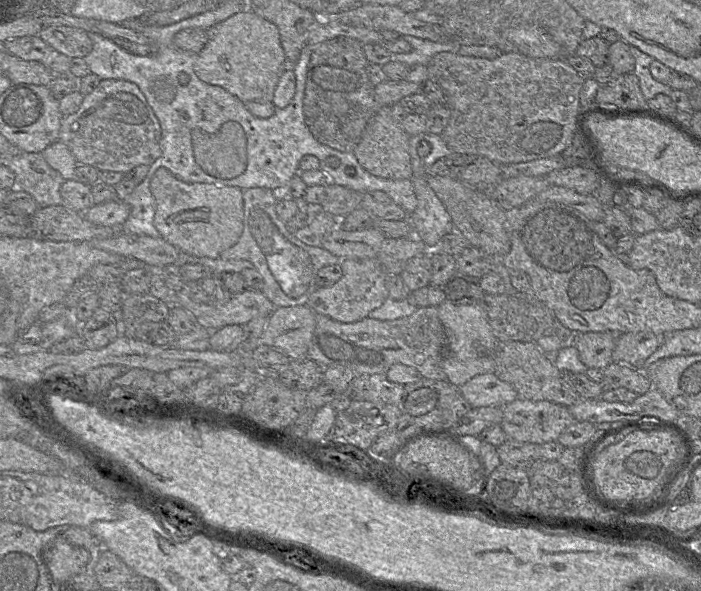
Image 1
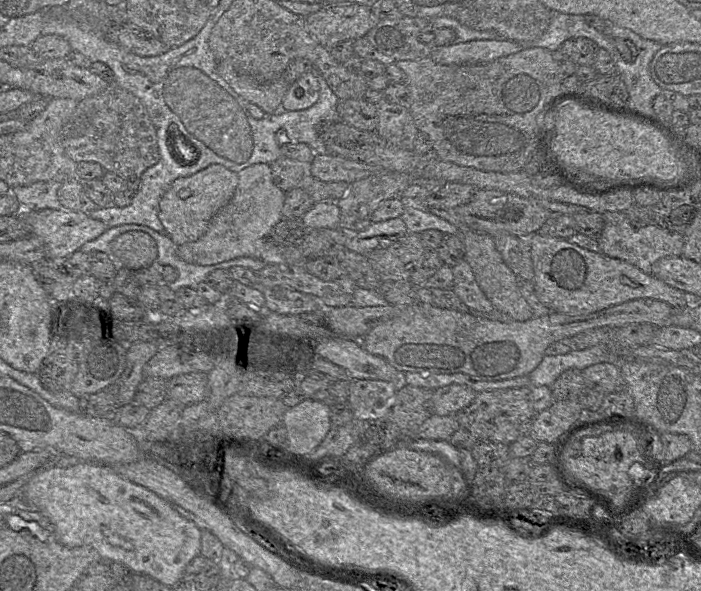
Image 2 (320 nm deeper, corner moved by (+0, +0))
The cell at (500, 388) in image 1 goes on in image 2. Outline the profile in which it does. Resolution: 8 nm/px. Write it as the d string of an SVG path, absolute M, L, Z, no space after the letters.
M451 384L434 390L432 396L432 413L437 415L455 415L475 399L477 393L471 388Z

